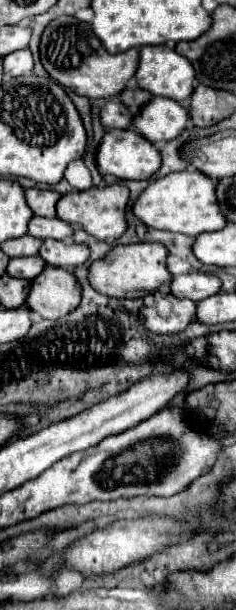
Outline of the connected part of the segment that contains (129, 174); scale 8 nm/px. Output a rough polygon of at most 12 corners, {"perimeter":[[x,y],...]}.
{"perimeter":[[107,130],[97,168],[145,180],[161,152],[135,130]]}

